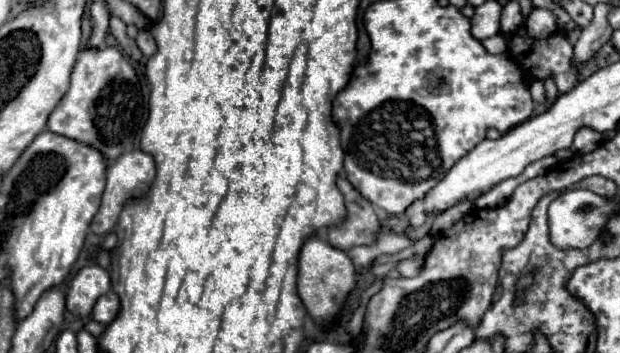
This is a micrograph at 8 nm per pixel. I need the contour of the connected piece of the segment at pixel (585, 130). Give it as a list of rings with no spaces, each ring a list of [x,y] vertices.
[[[581,126],[581,130],[577,130],[577,134],[575,134],[571,152],[573,152],[573,154],[587,154],[587,152],[595,150],[601,140],[603,140],[603,134],[595,132],[595,130],[589,128],[589,126]]]

